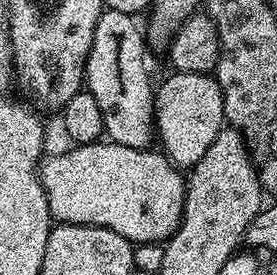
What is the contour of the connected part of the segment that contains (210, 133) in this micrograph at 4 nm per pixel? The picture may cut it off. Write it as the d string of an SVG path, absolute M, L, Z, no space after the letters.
M174 71L161 84L157 84L154 93L154 129L157 142L167 159L179 169L196 166L200 157L208 153L212 141L226 123L224 97L213 74L184 73Z

